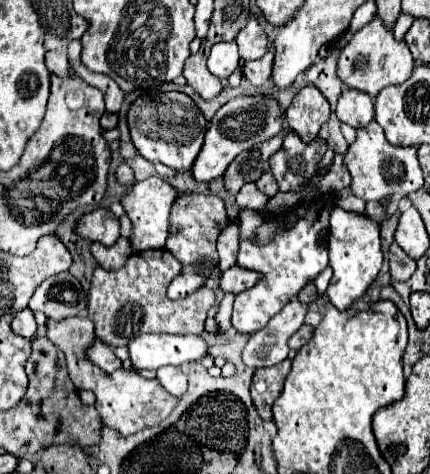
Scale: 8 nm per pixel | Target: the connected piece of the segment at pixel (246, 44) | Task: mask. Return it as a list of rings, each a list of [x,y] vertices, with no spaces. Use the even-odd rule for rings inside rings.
[[[256,19],[248,21],[248,25],[236,37],[236,43],[240,47],[240,57],[244,61],[260,59],[268,51],[268,37]]]

